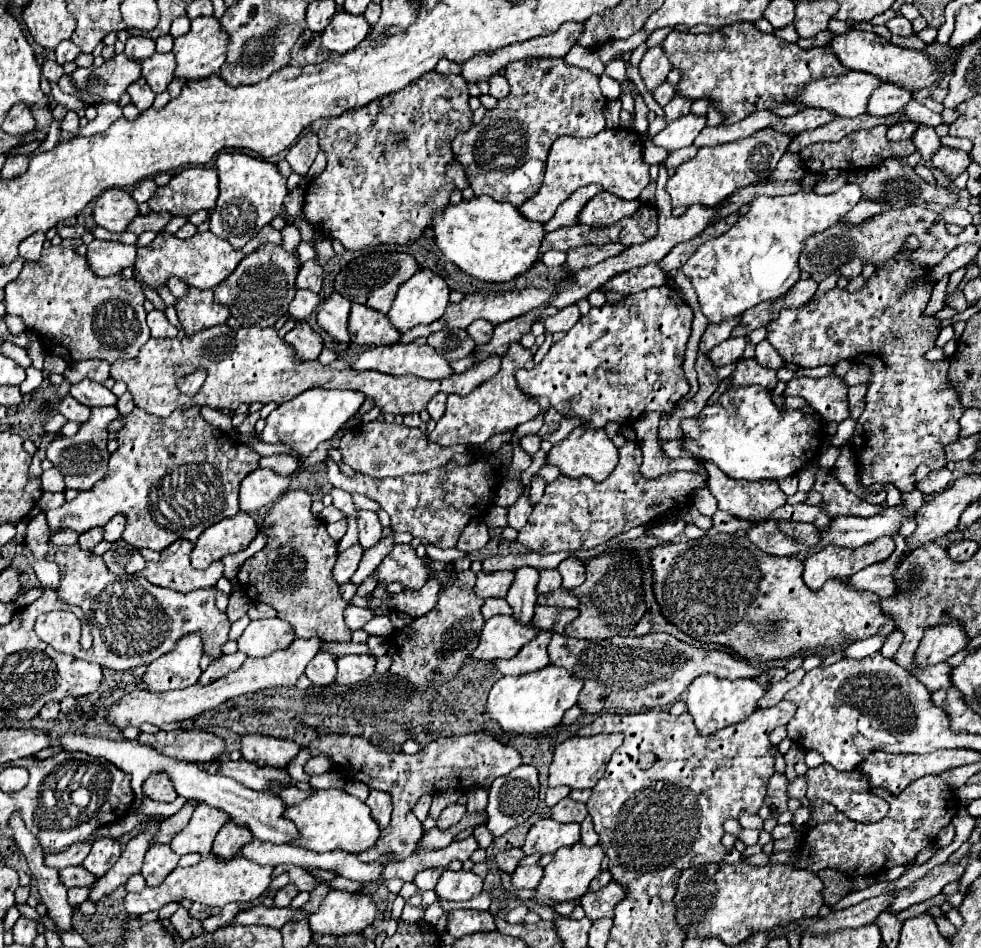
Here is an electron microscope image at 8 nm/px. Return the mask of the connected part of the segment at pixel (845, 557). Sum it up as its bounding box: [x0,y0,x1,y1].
[804,536,894,590]

